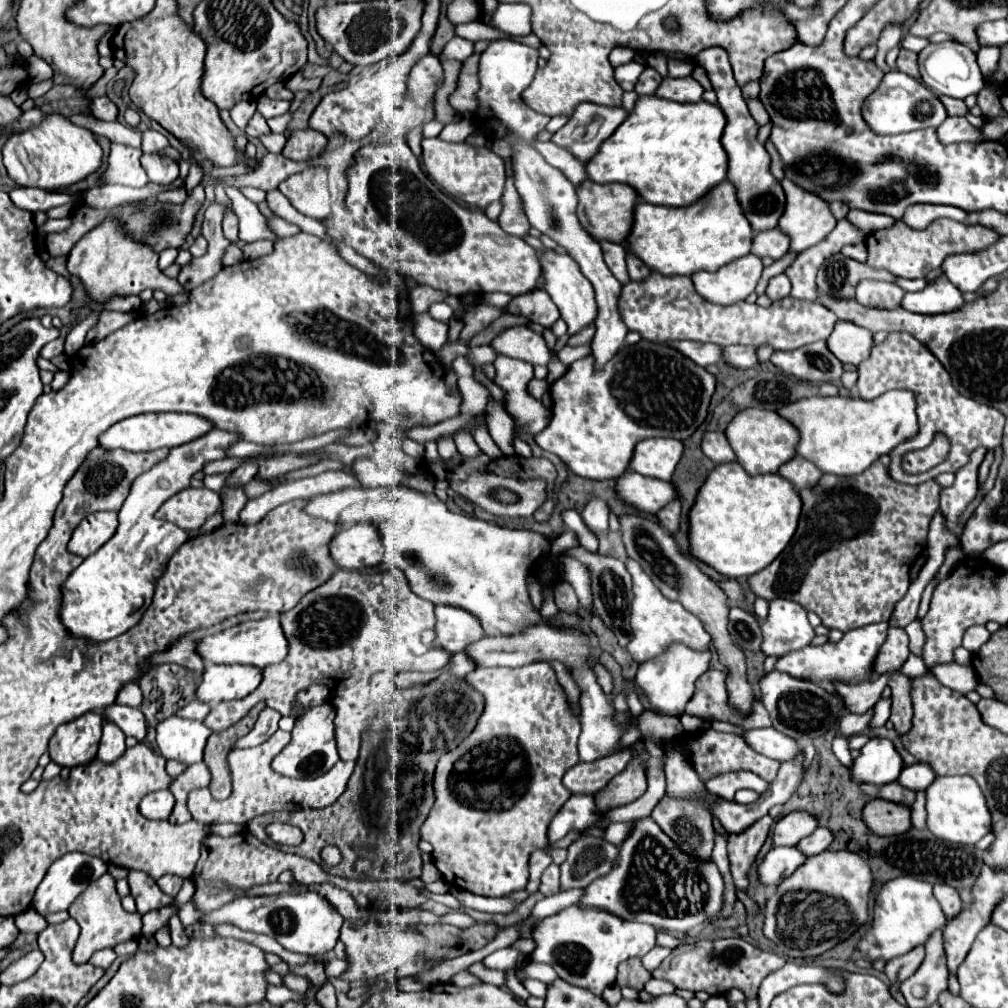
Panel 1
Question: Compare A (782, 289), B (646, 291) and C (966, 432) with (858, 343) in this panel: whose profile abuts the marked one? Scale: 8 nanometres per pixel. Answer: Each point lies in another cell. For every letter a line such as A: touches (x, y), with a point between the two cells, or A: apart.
A: apart
B: touches (832, 330)
C: touches (866, 358)

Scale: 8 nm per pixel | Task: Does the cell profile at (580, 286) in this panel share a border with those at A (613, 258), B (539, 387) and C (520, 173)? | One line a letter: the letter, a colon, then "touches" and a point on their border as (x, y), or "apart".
A: apart
B: apart
C: touches (587, 280)

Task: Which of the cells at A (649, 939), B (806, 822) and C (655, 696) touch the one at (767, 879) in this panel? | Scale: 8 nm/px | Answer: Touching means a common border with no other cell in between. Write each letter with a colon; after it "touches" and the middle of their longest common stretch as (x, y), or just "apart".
A: apart
B: touches (784, 846)
C: apart

